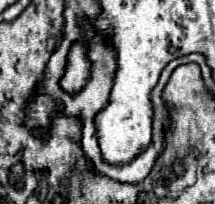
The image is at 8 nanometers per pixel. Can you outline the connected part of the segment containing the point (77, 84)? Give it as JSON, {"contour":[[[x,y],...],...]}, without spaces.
{"contour":[[[79,42],[73,44],[73,48],[69,52],[69,64],[67,64],[65,76],[61,80],[63,90],[67,90],[67,92],[81,90],[89,78],[89,68],[91,68],[91,62],[87,60],[87,48]]]}

